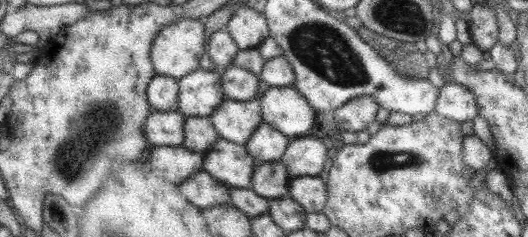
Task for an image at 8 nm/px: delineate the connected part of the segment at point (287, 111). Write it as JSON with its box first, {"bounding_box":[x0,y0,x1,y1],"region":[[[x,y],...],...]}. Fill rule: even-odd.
{"bounding_box":[259,86,314,138],"region":[[[269,86],[259,99],[262,121],[287,138],[309,135],[314,108],[293,86]]]}

